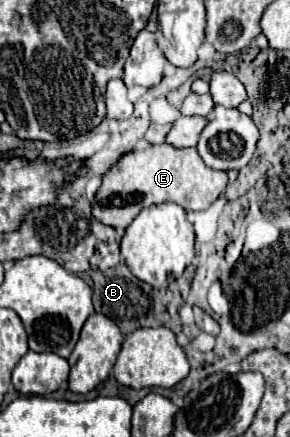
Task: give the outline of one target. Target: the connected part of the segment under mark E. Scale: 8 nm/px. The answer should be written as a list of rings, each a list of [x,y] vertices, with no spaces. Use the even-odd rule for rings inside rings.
[[[168,143],[152,145],[144,151],[126,153],[116,167],[112,167],[102,181],[102,187],[96,195],[94,203],[94,217],[116,229],[126,229],[134,217],[156,203],[178,203],[186,211],[202,211],[208,209],[220,193],[224,193],[228,177],[224,171],[214,171],[204,165],[202,157],[194,147],[178,149]]]

